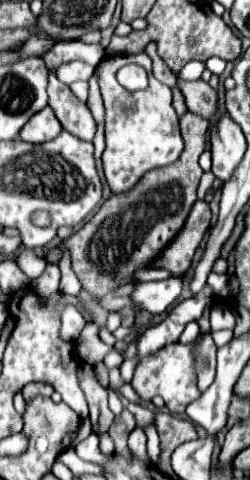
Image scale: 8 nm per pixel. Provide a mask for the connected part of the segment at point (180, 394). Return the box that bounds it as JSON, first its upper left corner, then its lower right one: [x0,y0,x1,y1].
[131,335,201,415]

